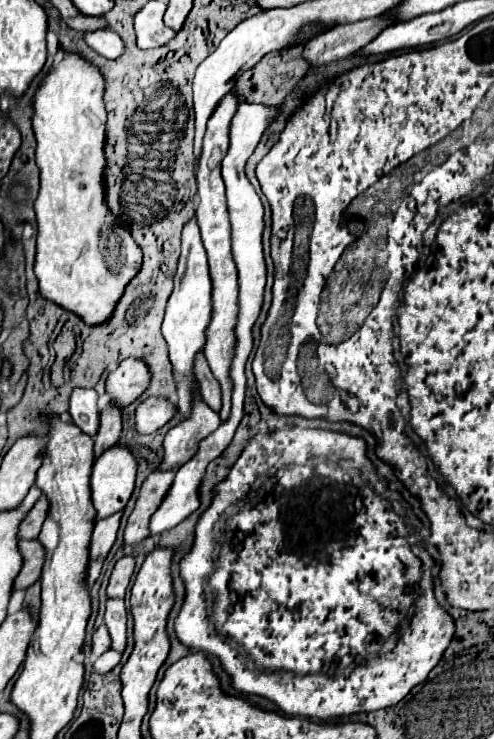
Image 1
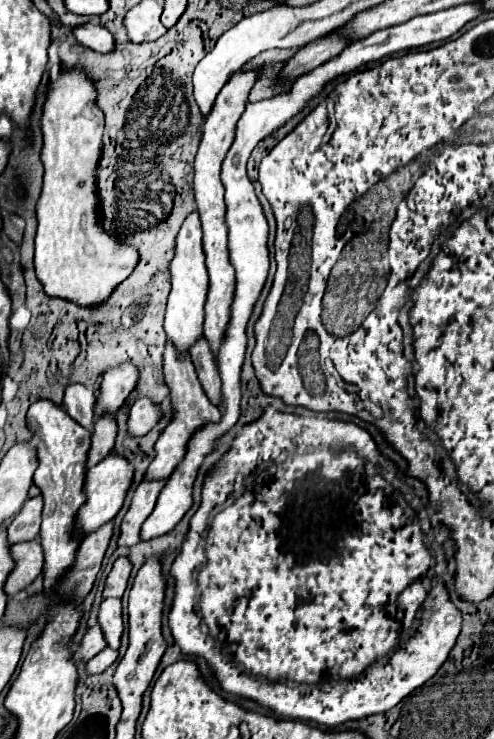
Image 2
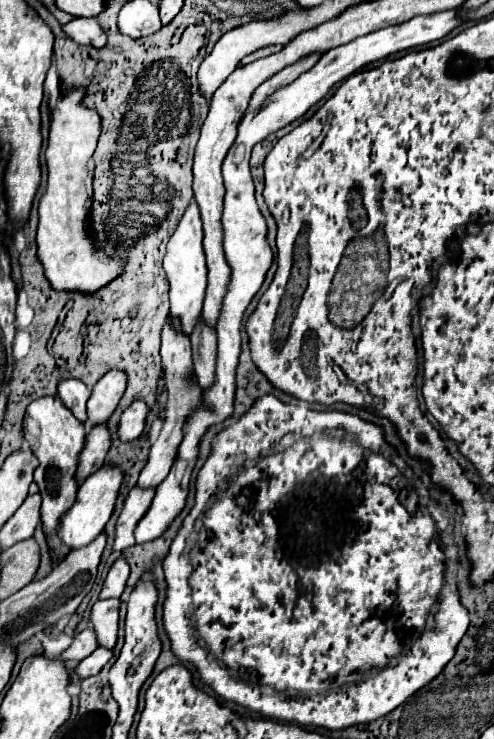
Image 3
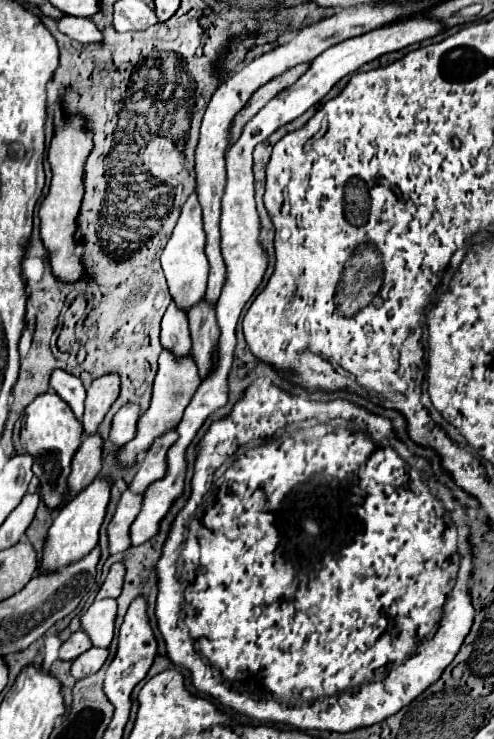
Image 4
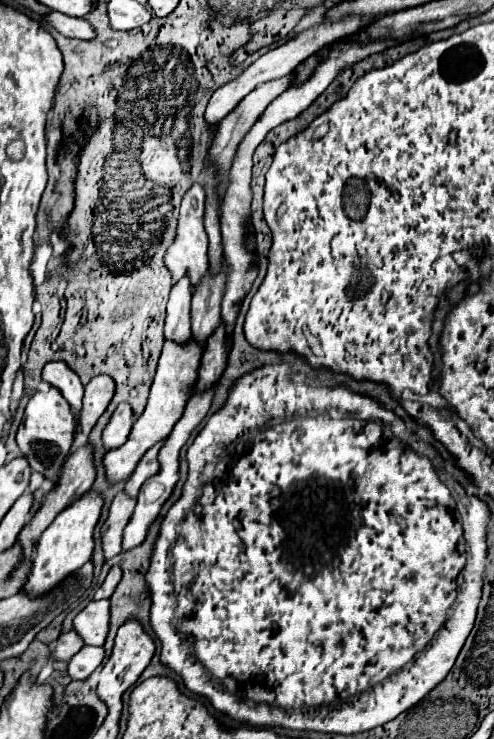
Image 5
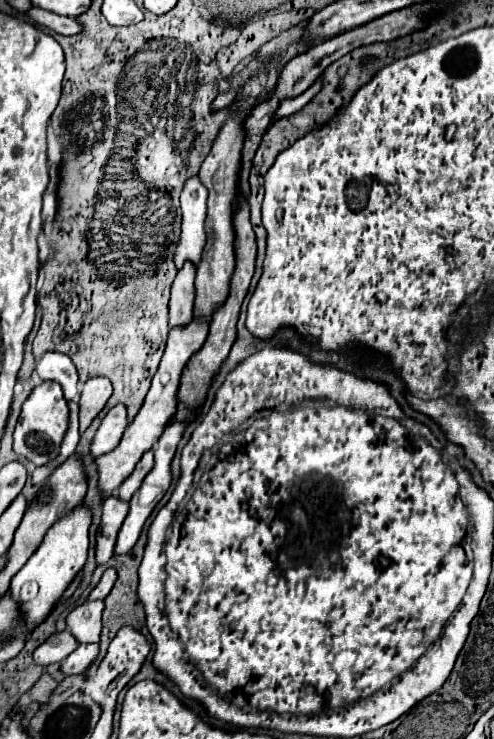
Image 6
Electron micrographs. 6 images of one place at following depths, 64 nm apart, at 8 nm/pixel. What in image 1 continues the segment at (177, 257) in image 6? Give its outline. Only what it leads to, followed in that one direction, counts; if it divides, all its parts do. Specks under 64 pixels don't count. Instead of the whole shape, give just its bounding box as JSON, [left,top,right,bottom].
[162,218,210,418]

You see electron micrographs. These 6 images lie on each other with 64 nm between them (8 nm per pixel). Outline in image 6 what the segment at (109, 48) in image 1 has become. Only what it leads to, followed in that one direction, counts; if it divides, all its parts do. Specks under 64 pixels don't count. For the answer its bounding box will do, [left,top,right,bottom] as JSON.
[26,8,80,36]

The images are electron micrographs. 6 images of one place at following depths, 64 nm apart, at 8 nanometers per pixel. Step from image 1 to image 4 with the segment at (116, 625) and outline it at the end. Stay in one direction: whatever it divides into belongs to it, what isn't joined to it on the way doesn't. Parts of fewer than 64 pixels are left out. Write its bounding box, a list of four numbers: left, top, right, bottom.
[80,600,116,648]

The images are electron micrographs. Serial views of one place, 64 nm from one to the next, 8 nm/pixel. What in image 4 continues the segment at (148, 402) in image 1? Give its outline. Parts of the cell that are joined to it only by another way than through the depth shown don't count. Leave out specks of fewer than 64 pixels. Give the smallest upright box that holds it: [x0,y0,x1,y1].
[110,404,138,446]

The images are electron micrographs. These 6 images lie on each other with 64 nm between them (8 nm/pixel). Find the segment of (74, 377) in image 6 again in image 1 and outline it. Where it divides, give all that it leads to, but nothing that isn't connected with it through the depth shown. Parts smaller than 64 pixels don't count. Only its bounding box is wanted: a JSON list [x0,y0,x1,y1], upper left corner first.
[70,388,98,436]

